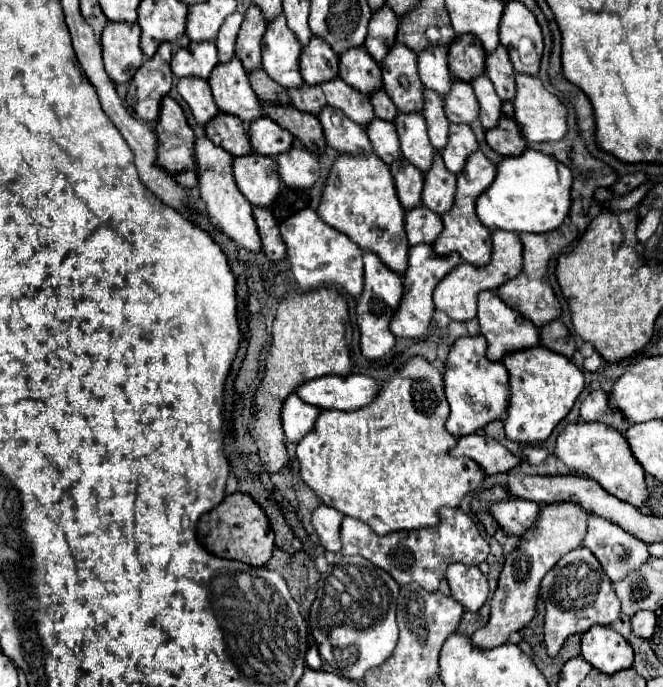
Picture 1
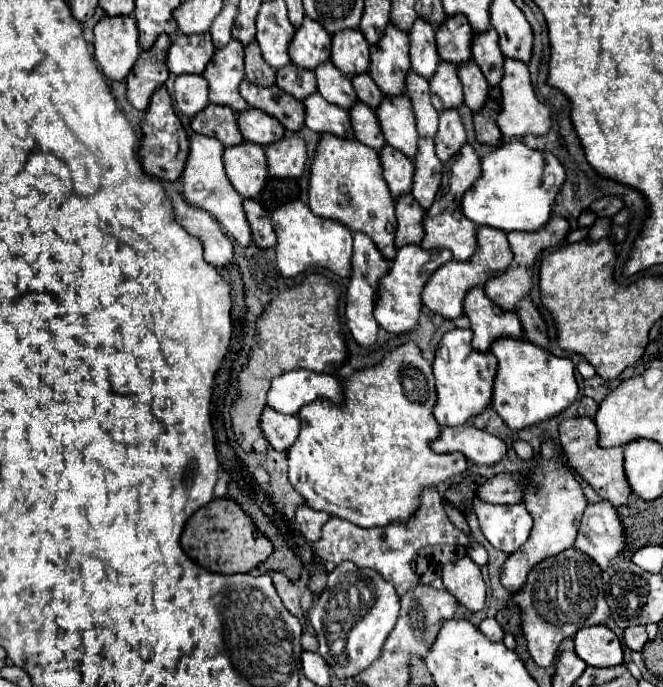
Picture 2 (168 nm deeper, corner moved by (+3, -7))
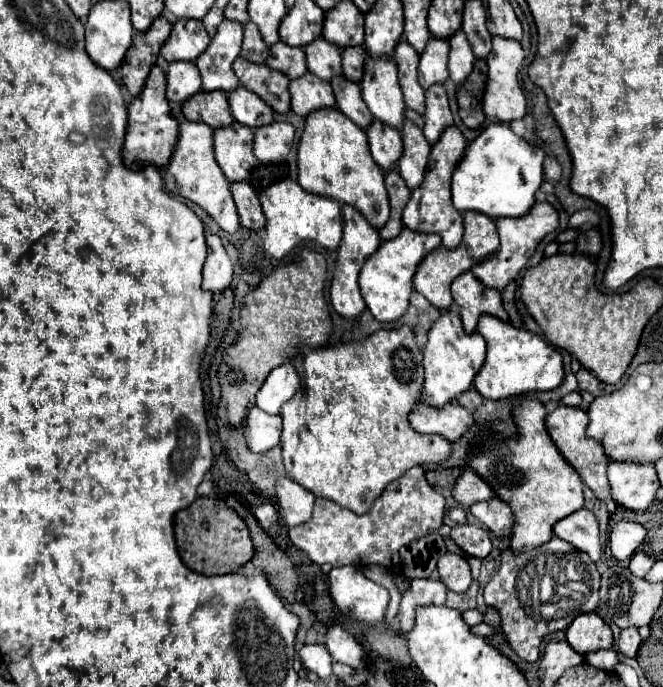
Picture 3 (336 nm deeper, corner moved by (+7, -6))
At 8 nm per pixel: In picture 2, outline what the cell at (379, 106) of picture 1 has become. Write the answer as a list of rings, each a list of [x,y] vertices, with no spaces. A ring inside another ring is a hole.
[[[357,73],[351,77],[355,93],[359,97],[359,101],[363,101],[365,105],[369,105],[371,109],[377,109],[377,105],[381,103],[381,89],[377,89],[375,81],[369,77],[369,73]]]

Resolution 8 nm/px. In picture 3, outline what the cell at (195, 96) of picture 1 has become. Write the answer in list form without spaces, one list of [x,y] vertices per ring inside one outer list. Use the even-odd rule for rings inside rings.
[[[193,62],[169,64],[167,70],[167,100],[187,102],[191,96],[201,92],[201,74]]]

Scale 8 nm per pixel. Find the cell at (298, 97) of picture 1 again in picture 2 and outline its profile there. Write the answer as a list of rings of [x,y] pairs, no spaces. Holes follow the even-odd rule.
[[[293,63],[281,67],[277,71],[277,81],[275,81],[283,91],[291,93],[299,101],[303,101],[307,95],[311,95],[317,89],[315,73],[311,69],[301,69]]]

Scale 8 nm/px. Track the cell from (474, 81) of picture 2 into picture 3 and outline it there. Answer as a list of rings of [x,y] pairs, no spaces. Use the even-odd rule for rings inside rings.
[[[455,32],[449,38],[449,46],[451,46],[451,52],[449,52],[449,78],[455,82],[455,86],[461,86],[469,78],[469,72],[473,72],[475,56],[473,56],[471,46],[469,46],[463,32]]]

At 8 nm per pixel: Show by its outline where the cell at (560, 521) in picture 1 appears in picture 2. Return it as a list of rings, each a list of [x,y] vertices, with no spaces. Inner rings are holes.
[[[551,437],[543,439],[537,467],[531,471],[531,475],[527,475],[527,481],[523,487],[523,503],[531,513],[535,525],[531,529],[529,539],[515,553],[511,553],[503,565],[501,583],[511,593],[521,589],[531,565],[537,565],[537,561],[543,561],[545,557],[551,557],[555,553],[561,553],[573,547],[573,541],[577,535],[577,521],[581,519],[581,513],[585,511],[585,505],[587,505],[587,499],[583,495],[579,481],[571,473],[569,465],[563,463],[561,447]]]

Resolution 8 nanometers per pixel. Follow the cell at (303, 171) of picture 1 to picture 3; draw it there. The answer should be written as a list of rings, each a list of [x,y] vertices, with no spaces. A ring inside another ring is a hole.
[[[273,122],[255,130],[255,154],[263,164],[285,162],[295,138],[295,128],[289,122]]]

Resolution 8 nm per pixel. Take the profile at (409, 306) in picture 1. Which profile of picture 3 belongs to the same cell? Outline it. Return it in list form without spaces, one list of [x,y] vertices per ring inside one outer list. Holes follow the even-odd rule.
[[[403,228],[403,232],[397,238],[381,244],[379,250],[365,260],[359,274],[359,288],[367,308],[379,322],[399,320],[407,312],[409,296],[413,292],[413,276],[421,260],[439,246],[441,238],[437,234],[419,234],[409,228]]]

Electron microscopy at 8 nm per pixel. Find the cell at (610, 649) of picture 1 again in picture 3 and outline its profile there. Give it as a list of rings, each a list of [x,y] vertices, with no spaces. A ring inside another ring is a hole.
[[[585,614],[573,620],[567,628],[567,642],[573,650],[585,656],[589,652],[609,650],[613,646],[613,634],[597,614]]]

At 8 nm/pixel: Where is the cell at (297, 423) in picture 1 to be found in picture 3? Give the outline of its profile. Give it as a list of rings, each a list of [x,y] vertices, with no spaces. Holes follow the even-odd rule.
[[[251,408],[245,418],[245,438],[253,452],[269,452],[279,446],[281,418],[265,414],[261,408]]]

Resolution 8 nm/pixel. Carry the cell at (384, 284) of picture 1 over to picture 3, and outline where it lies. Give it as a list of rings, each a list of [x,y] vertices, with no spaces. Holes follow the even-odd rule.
[[[343,206],[343,240],[337,250],[337,266],[335,266],[329,294],[331,294],[333,308],[347,320],[357,320],[365,312],[365,302],[361,298],[359,284],[357,284],[357,278],[361,272],[359,268],[363,268],[365,260],[379,248],[379,244],[381,244],[379,232],[375,228],[371,228],[355,208]]]

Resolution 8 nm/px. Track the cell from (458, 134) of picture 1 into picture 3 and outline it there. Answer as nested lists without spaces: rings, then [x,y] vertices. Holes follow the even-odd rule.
[[[433,86],[425,94],[425,126],[423,134],[427,142],[433,146],[441,138],[441,132],[449,126],[453,126],[453,116],[449,110],[449,100],[443,86]]]

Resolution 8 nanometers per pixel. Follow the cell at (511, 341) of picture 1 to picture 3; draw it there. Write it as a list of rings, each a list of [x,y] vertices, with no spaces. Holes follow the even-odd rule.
[[[471,272],[461,274],[451,284],[451,292],[453,292],[455,304],[461,306],[461,320],[463,320],[465,332],[473,332],[483,314],[509,320],[501,304],[501,294],[497,290],[483,288],[483,284]]]

